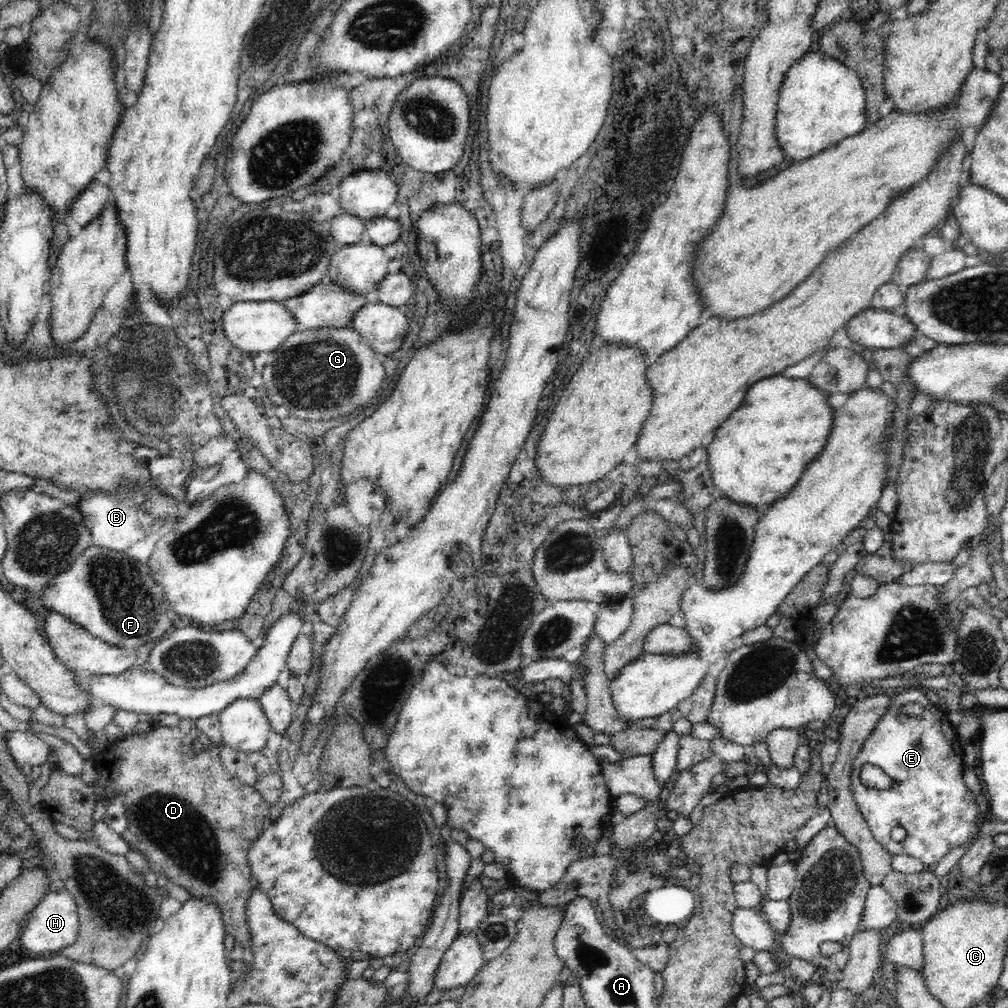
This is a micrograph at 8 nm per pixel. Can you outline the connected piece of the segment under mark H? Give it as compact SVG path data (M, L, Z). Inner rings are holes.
M62 879L51 880L44 900L31 910L24 922L26 928L18 937L18 944L30 952L54 952L70 946L78 938L79 914L72 893L64 886Z

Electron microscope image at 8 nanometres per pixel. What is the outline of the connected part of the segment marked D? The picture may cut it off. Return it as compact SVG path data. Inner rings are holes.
M181 719L173 727L156 724L147 732L124 736L119 741L111 742L95 761L99 772L91 787L97 801L108 802L118 794L123 796L128 826L121 836L128 843L129 850L144 854L154 874L164 874L170 882L182 886L191 895L216 902L222 911L225 931L247 950L250 946L250 929L246 907L252 890L248 850L264 832L271 805L265 803L264 797L253 786L240 782L239 778L224 771L219 747L200 731L197 720ZM195 738L203 742L200 754L190 749Z

